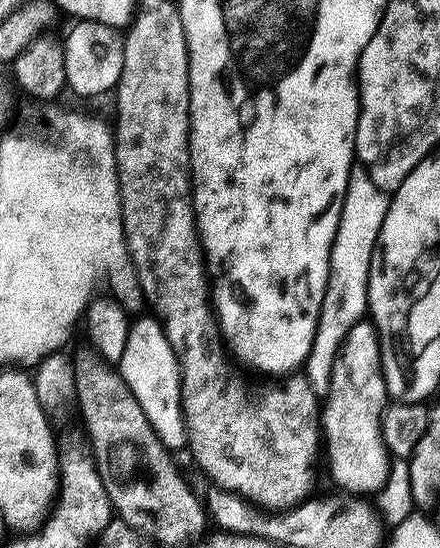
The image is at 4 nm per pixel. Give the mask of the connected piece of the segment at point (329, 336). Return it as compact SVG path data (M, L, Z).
M354 166L352 173L349 174L343 209L333 238L333 248L329 254L329 280L325 286L323 305L317 318L317 323L323 323L323 327L317 327L309 356L305 358L303 364L304 378L308 379L309 383L317 383L317 390L314 393L319 397L324 396L332 388L341 345L347 333L366 314L369 305L369 266L373 260L373 252L378 250L377 238L388 208L389 199L386 192L377 188L364 167Z

